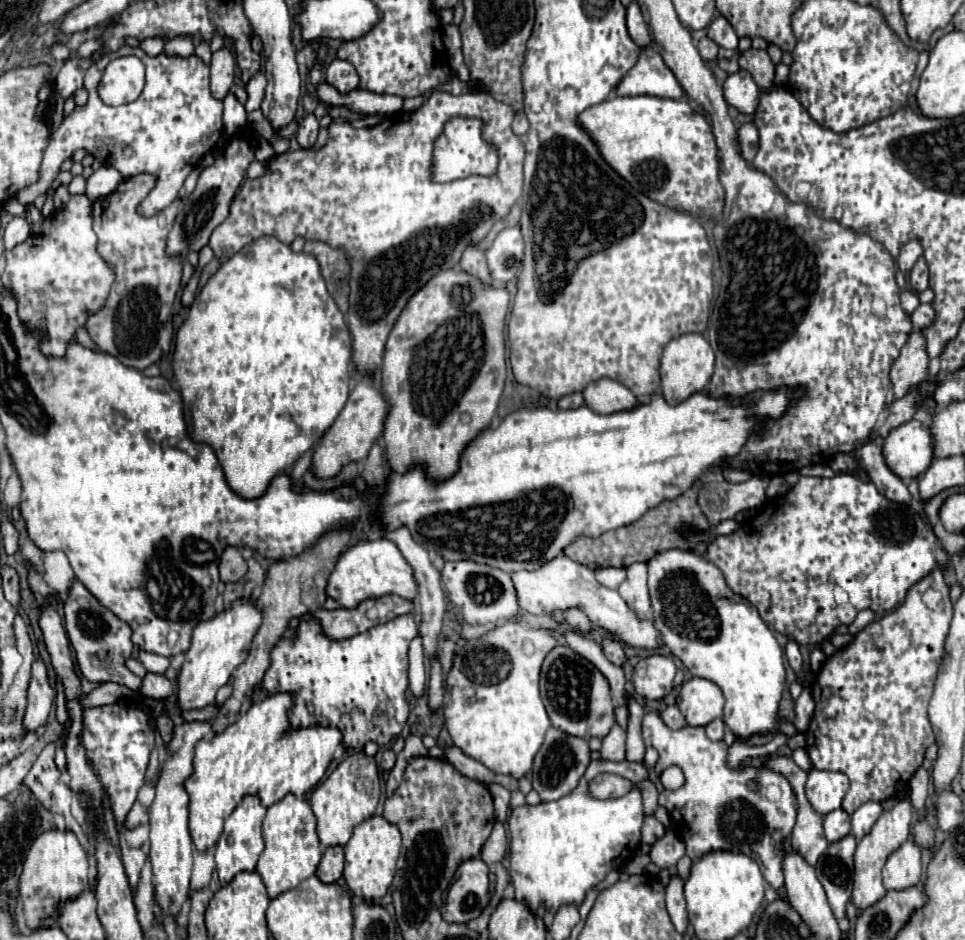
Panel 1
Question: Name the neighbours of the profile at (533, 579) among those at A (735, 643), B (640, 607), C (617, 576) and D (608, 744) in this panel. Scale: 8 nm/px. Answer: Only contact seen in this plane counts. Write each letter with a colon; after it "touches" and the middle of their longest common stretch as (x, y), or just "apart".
A: touches (657, 629)
B: touches (630, 607)
C: touches (601, 583)
D: apart

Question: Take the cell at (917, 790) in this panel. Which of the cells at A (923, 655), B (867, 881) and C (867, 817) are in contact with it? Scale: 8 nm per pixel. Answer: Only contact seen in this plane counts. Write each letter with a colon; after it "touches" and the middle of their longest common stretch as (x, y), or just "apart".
A: touches (912, 775)
B: touches (911, 801)
C: apart

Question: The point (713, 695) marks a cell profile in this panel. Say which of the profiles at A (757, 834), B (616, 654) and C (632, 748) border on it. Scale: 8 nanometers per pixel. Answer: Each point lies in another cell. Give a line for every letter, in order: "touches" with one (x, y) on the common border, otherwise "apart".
A: touches (694, 726)
B: apart
C: apart

